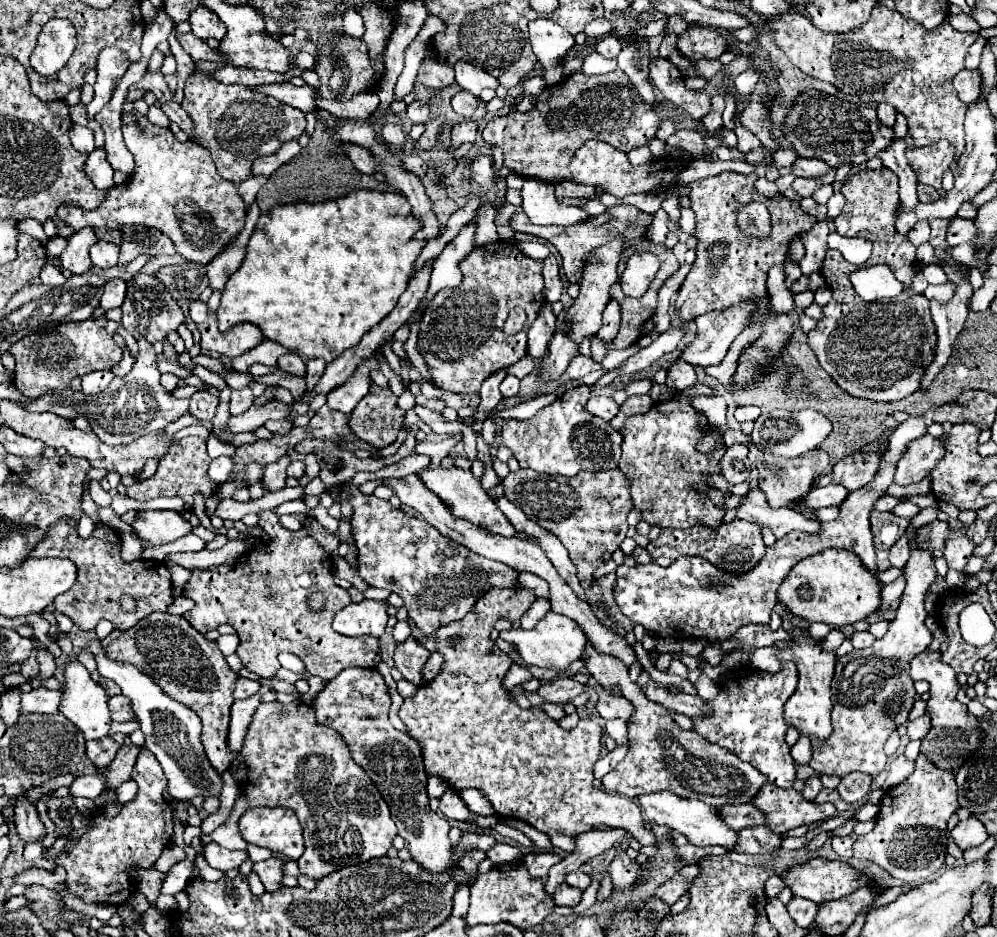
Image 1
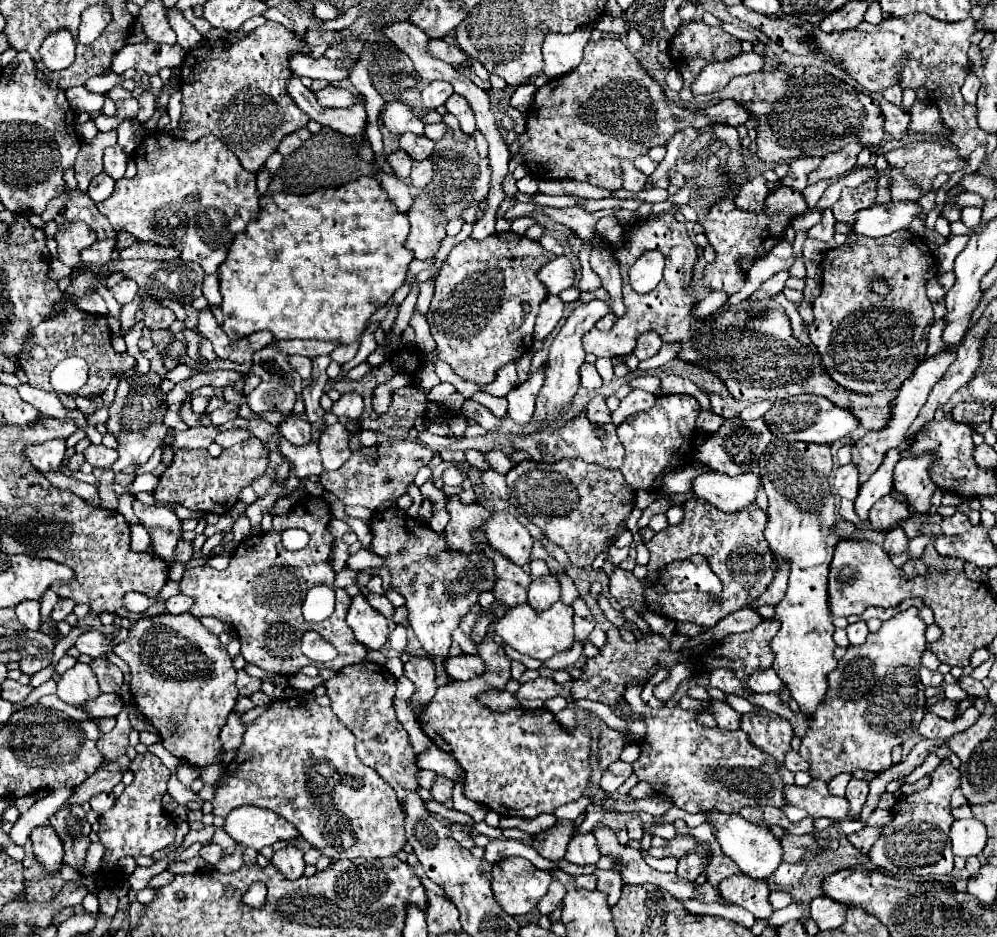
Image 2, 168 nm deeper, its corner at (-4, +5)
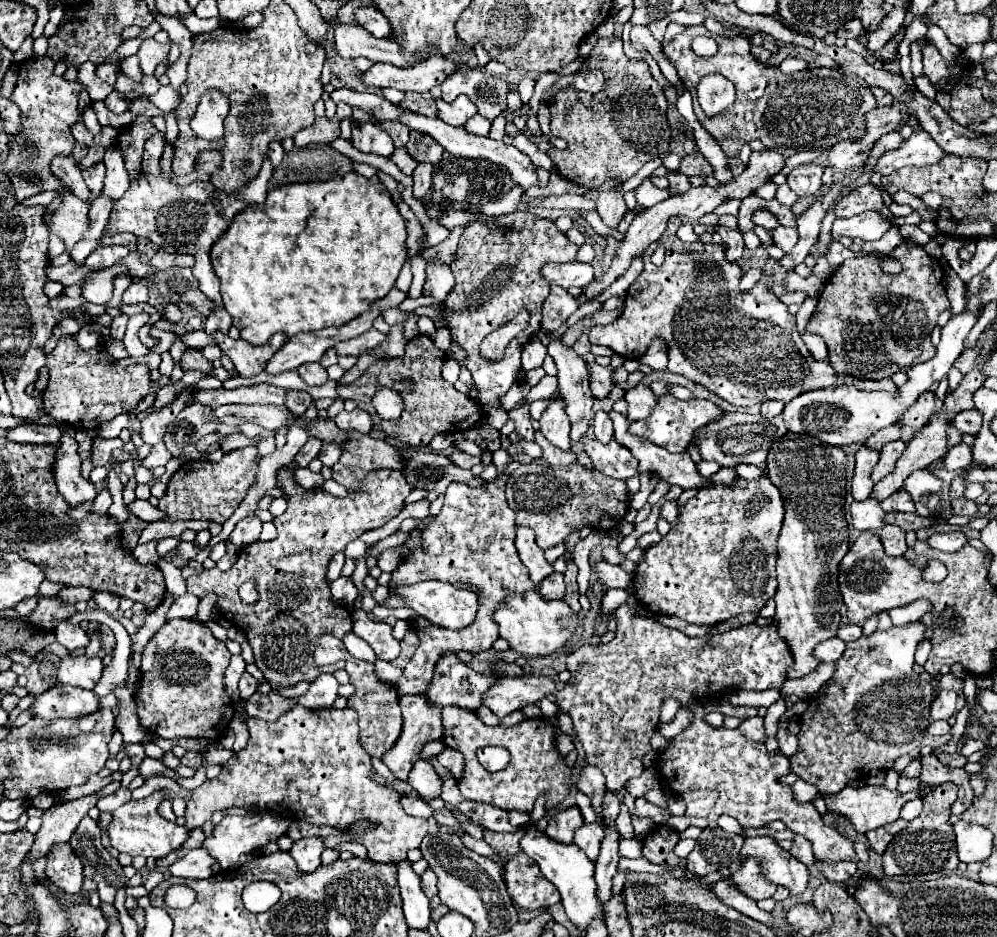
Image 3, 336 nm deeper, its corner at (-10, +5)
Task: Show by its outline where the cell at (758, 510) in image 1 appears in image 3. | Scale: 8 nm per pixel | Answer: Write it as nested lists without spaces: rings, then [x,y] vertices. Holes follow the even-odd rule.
[[[610,410],[610,418],[612,418],[612,422],[614,422],[614,438],[620,442],[620,444],[624,444],[632,454],[634,454],[634,458],[638,460],[638,470],[640,472],[654,472],[654,474],[658,474],[662,480],[666,480],[668,484],[678,484],[680,488],[700,488],[700,486],[734,486],[734,482],[738,480],[738,474],[736,474],[736,470],[734,468],[720,468],[714,476],[710,476],[710,478],[706,478],[706,476],[702,476],[698,470],[696,470],[696,466],[694,466],[694,462],[692,462],[692,458],[690,458],[690,454],[688,452],[682,452],[682,454],[670,454],[670,452],[666,452],[666,450],[662,450],[660,446],[654,446],[652,442],[648,442],[648,440],[644,440],[644,438],[638,438],[638,436],[632,436],[632,434],[628,434],[628,418],[624,416],[624,414],[620,414],[620,412],[614,412],[614,410]]]

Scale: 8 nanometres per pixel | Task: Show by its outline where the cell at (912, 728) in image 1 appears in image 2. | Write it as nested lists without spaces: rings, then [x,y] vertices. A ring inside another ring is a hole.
[[[970,706],[970,710],[966,710],[962,716],[958,716],[956,720],[944,720],[944,718],[936,718],[932,714],[924,714],[924,720],[920,722],[920,734],[924,738],[950,738],[950,736],[956,736],[964,730],[968,730],[976,720],[978,720],[980,712],[976,706]]]

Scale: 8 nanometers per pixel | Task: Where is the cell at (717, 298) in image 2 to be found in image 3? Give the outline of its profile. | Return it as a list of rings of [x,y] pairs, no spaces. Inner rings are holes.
[[[756,268],[748,270],[748,272],[740,278],[740,288],[742,288],[742,292],[750,290],[750,288],[760,280],[760,276],[762,276],[762,270],[756,270]]]

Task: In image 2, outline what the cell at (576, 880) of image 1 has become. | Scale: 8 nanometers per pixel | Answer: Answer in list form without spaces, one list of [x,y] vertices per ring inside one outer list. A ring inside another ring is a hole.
[[[592,832],[586,834],[574,834],[570,844],[568,844],[568,852],[564,856],[566,860],[570,860],[572,864],[578,866],[588,866],[588,864],[596,864],[600,858],[598,846],[596,846],[596,838]]]

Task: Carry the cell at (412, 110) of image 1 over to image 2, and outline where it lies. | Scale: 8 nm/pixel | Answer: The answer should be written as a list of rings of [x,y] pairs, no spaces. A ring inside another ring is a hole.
[[[434,80],[422,88],[422,108],[424,110],[436,110],[438,106],[444,104],[452,94],[452,84],[450,82],[440,82]]]

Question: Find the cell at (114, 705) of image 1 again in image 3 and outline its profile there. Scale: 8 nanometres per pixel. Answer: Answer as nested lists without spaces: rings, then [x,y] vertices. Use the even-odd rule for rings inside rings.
[[[56,684],[46,694],[38,696],[36,702],[30,706],[30,710],[34,716],[44,720],[78,718],[78,716],[94,714],[94,710],[100,710],[100,702],[96,692],[92,690]]]

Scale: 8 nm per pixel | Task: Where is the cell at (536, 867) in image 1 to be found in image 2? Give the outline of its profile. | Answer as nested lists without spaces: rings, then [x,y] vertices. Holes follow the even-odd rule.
[[[558,820],[556,826],[552,826],[550,830],[538,834],[532,842],[532,848],[548,858],[548,860],[562,860],[564,854],[566,854],[566,846],[572,838],[572,832],[574,832],[574,822],[570,820]]]

